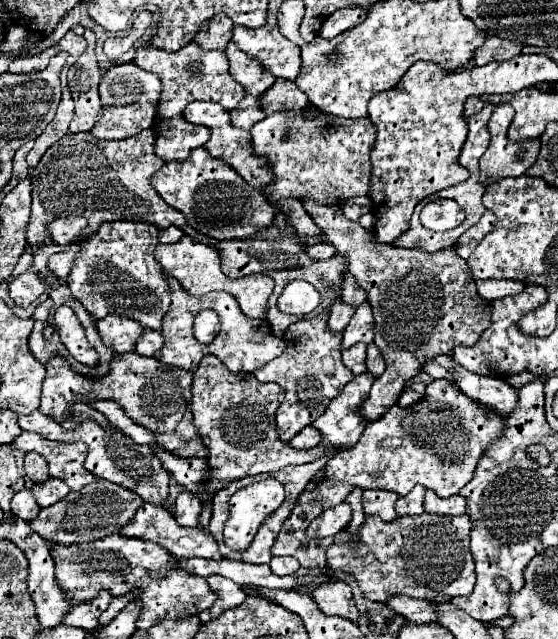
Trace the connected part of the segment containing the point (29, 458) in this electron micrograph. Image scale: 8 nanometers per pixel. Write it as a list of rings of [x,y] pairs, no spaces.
[[[28,452],[24,456],[24,474],[34,484],[44,484],[50,478],[46,460],[40,454],[36,454],[36,452]]]

